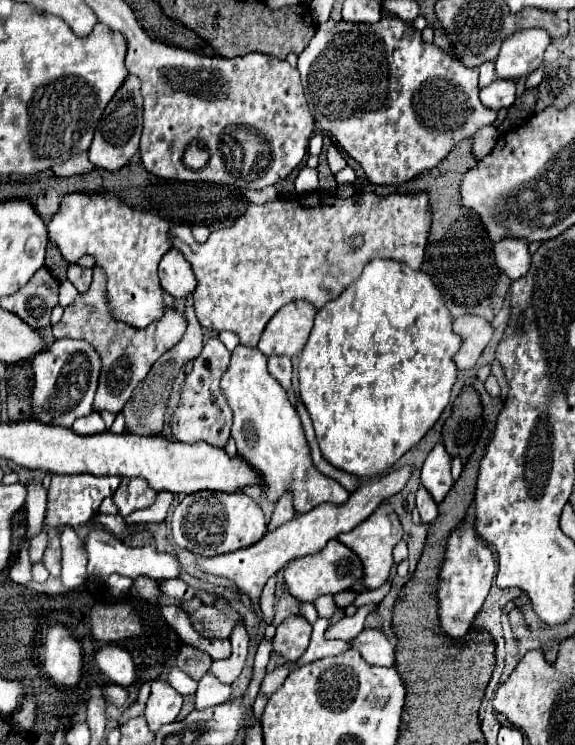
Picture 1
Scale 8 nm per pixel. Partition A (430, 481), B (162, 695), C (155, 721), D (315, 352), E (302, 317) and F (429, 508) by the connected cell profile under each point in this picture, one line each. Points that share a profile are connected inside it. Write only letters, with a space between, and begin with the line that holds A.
A
B C
D
E
F

